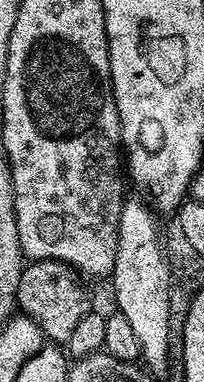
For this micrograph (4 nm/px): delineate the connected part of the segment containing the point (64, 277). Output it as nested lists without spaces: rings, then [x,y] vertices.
[[[32,261],[25,264],[22,279],[18,283],[16,303],[19,312],[35,323],[48,336],[49,341],[67,346],[71,332],[78,319],[90,312],[88,293],[80,289],[81,278],[68,265],[61,261]]]

